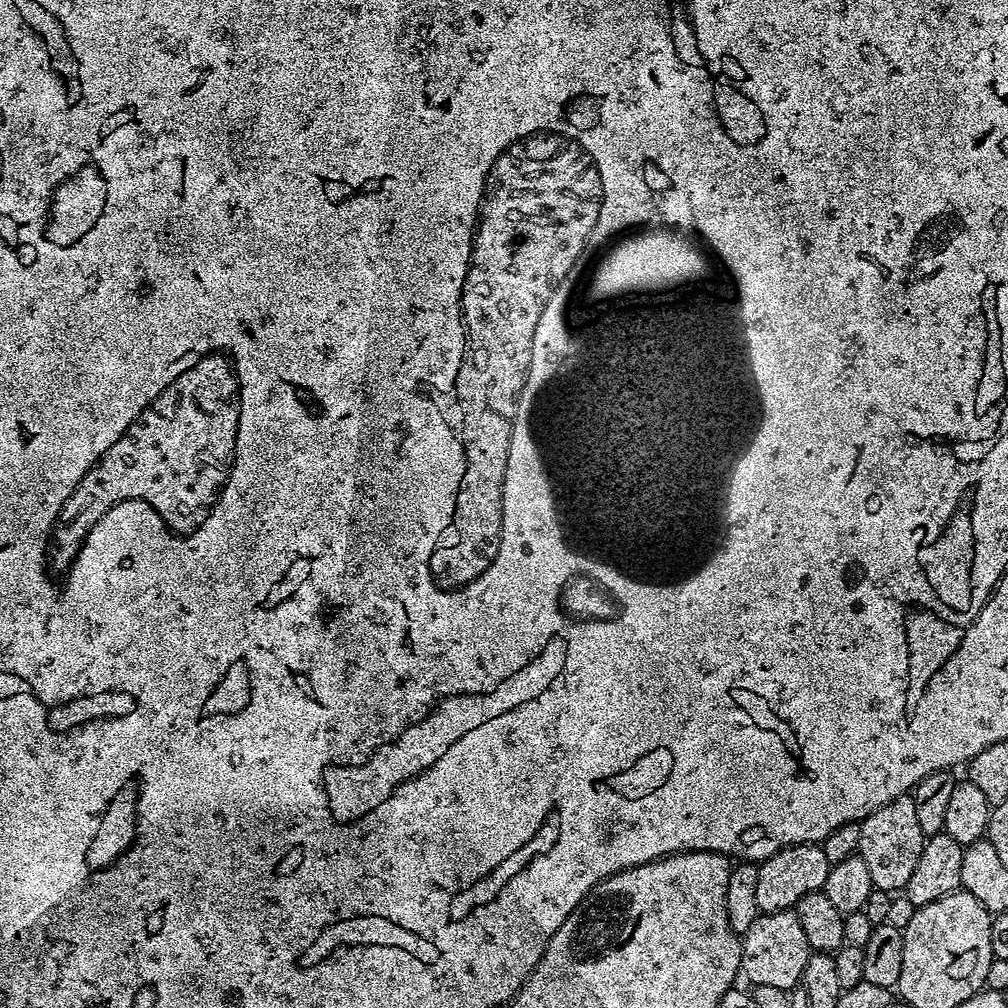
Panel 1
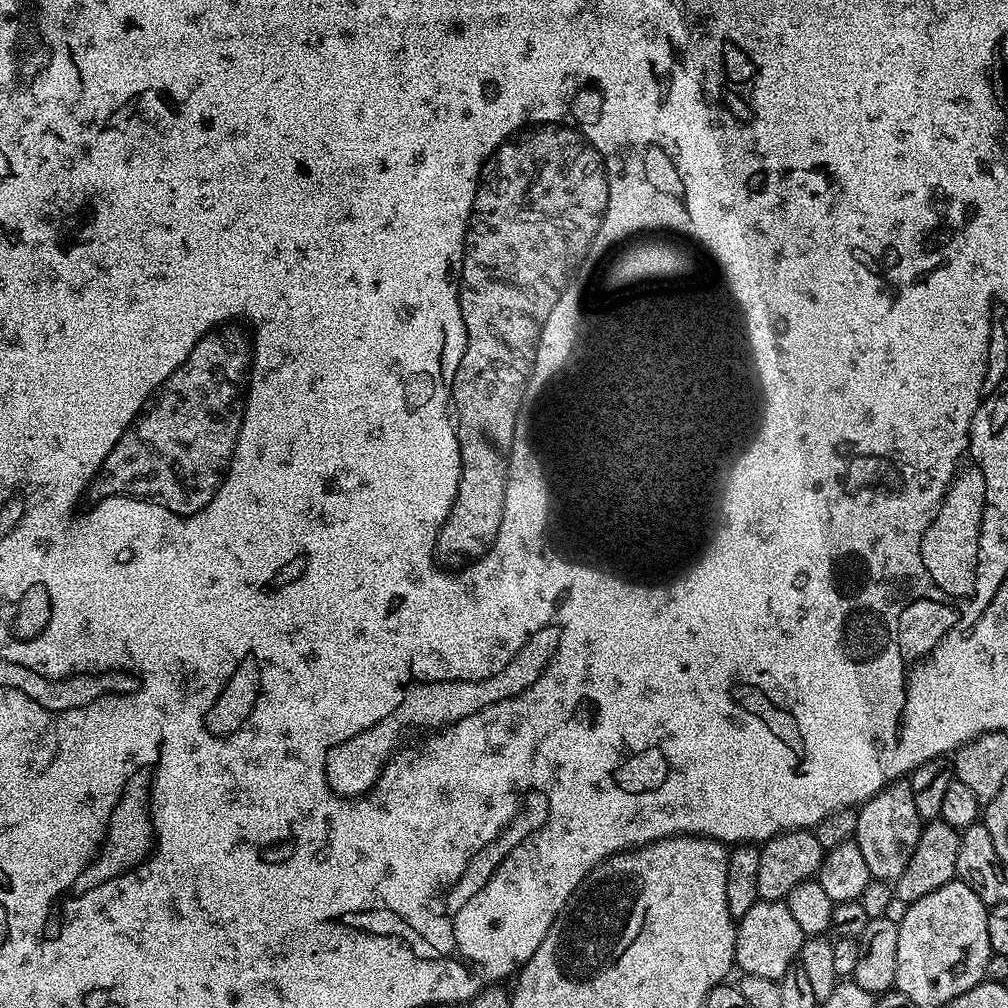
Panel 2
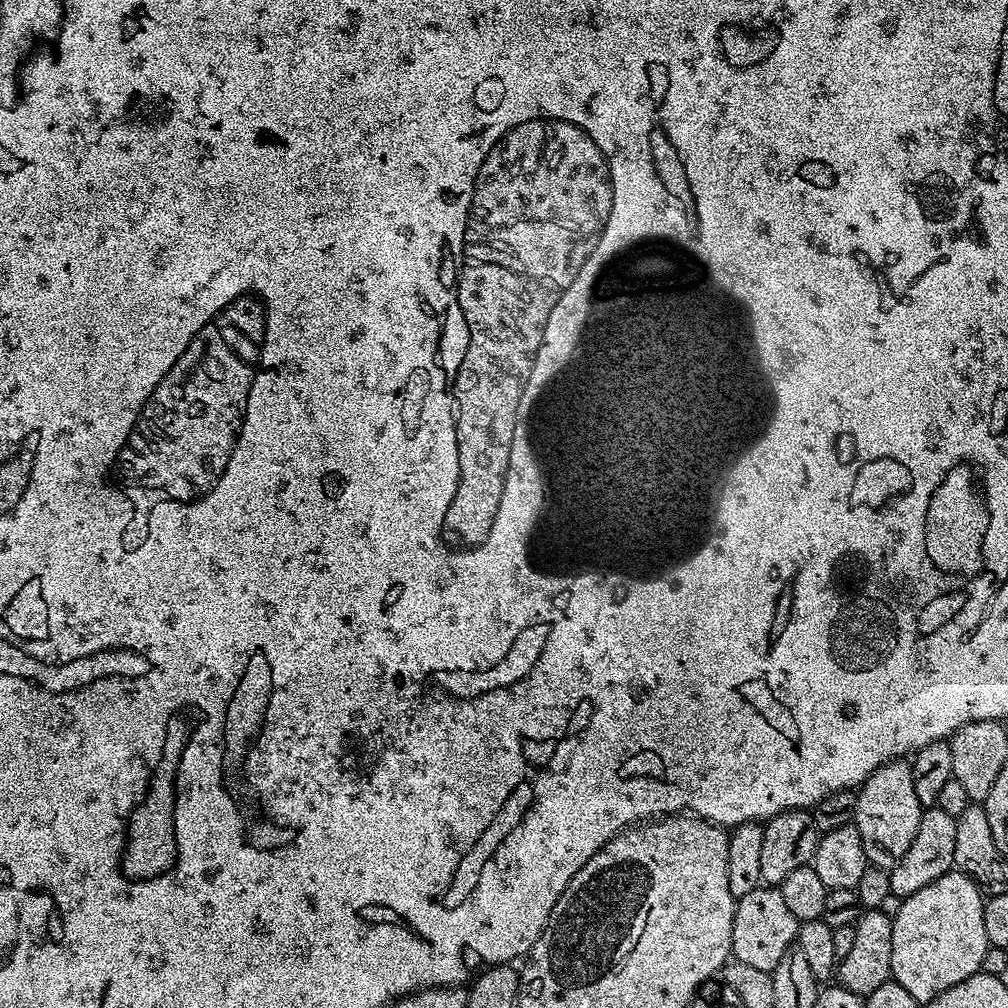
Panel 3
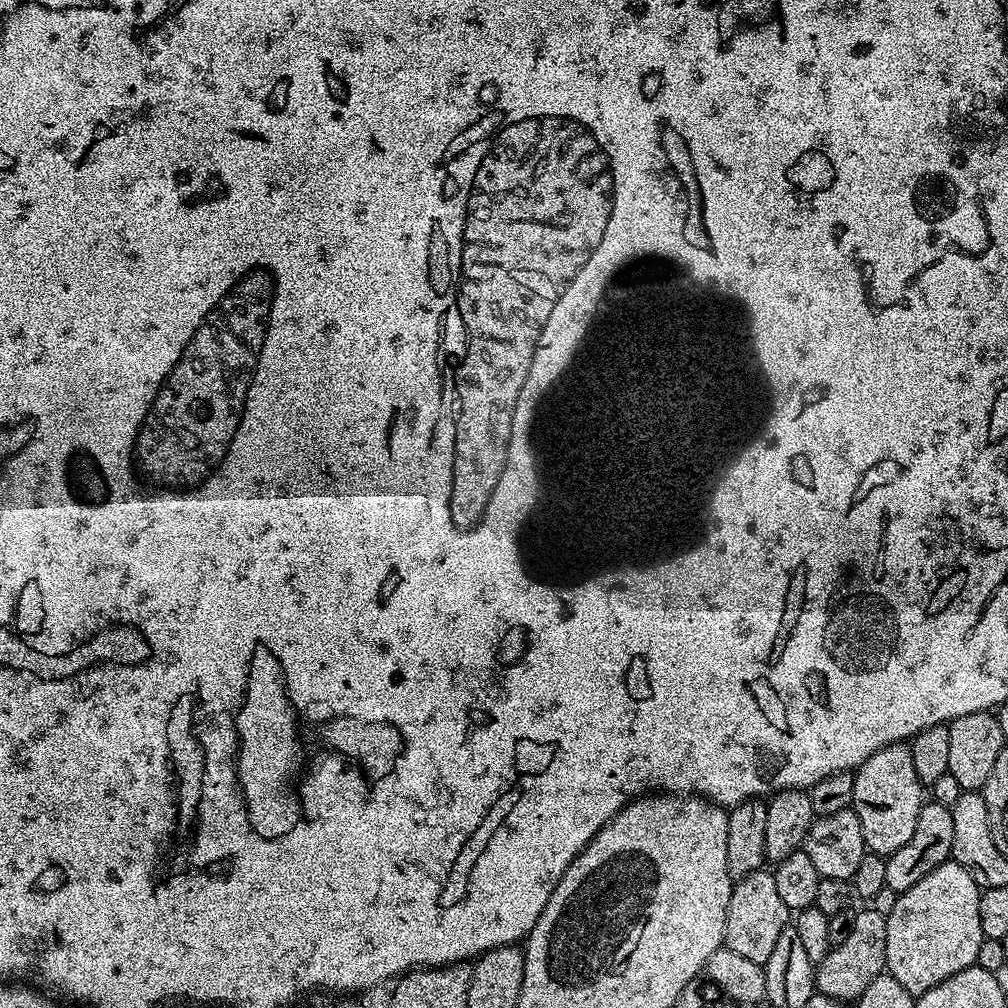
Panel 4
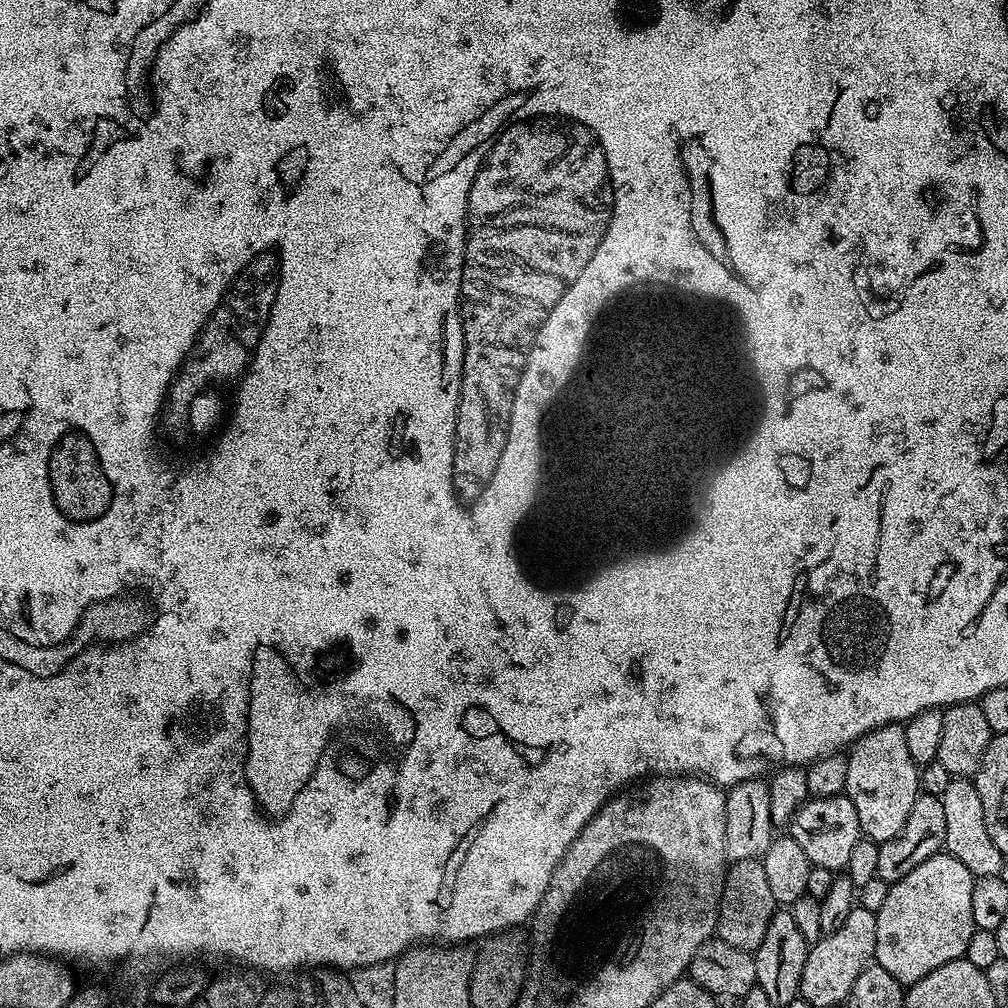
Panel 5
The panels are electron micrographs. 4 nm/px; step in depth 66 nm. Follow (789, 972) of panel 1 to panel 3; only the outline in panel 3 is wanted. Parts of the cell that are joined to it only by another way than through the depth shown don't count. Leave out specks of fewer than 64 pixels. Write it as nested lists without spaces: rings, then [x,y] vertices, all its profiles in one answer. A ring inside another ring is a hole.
[[[761,886],[750,890],[750,894],[739,897],[734,914],[734,930],[732,931],[732,956],[735,963],[755,966],[757,970],[771,972],[778,962],[796,944],[798,922],[794,914],[790,914],[790,906],[786,906],[786,898],[782,898],[779,887]]]

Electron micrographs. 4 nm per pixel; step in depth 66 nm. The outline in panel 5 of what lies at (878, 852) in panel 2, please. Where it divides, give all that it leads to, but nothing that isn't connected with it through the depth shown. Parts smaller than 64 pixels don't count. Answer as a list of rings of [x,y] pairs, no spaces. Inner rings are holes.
[[[884,724],[870,730],[861,740],[851,745],[847,753],[846,786],[843,795],[854,802],[861,833],[875,844],[894,839],[906,826],[916,797],[921,795],[920,768],[910,758],[906,734],[900,724]]]

